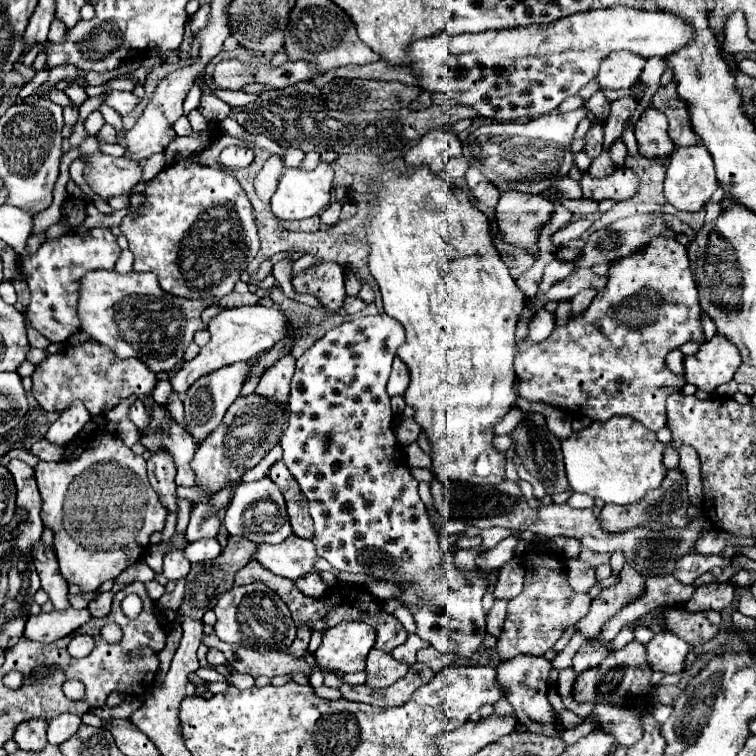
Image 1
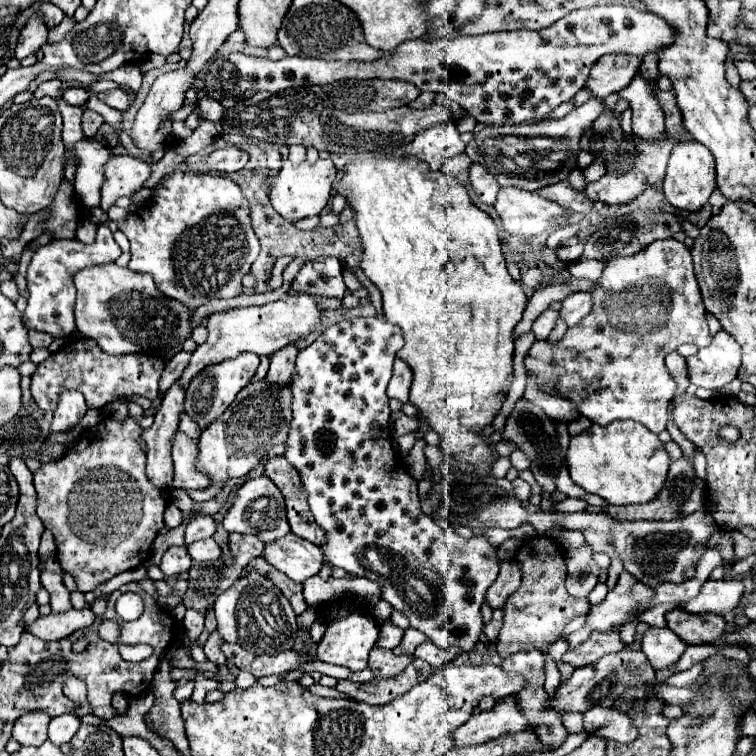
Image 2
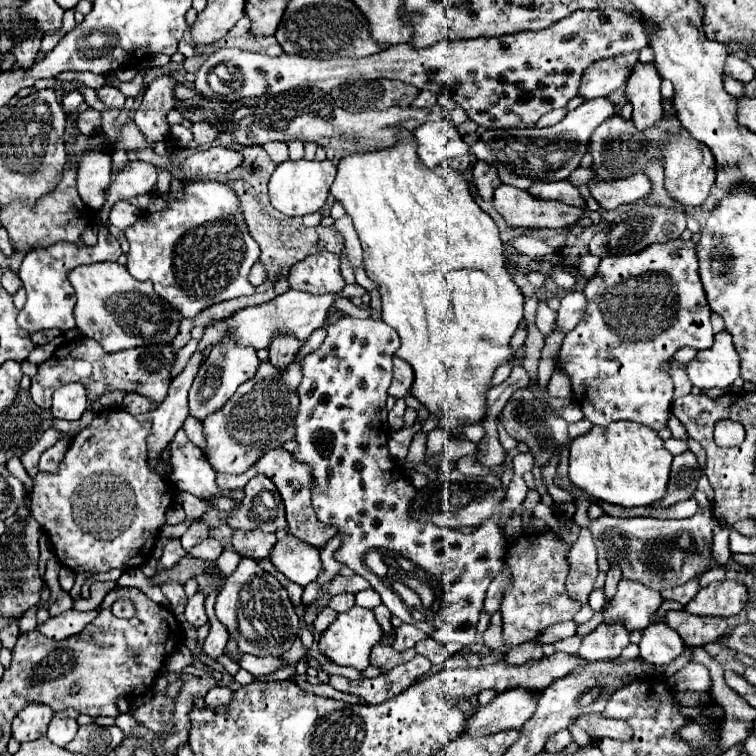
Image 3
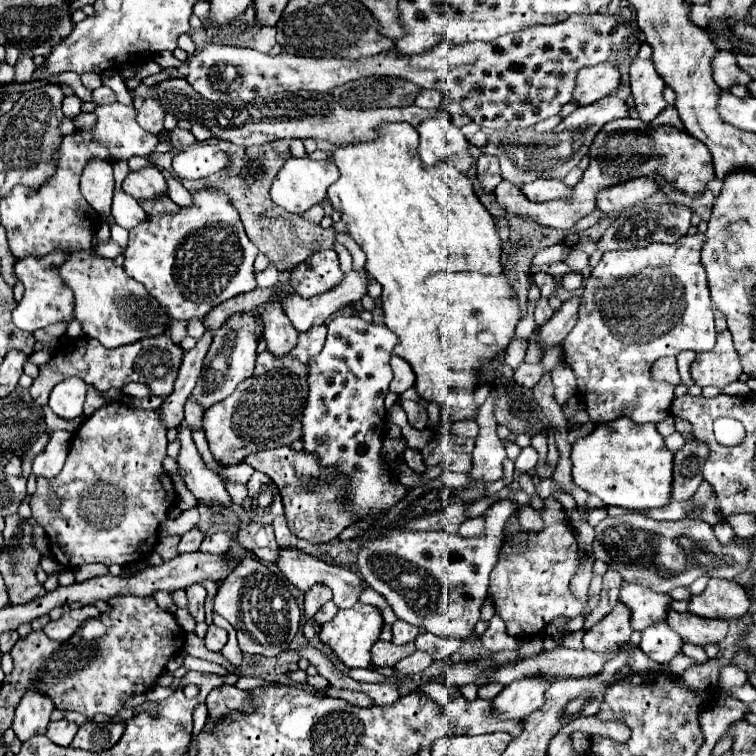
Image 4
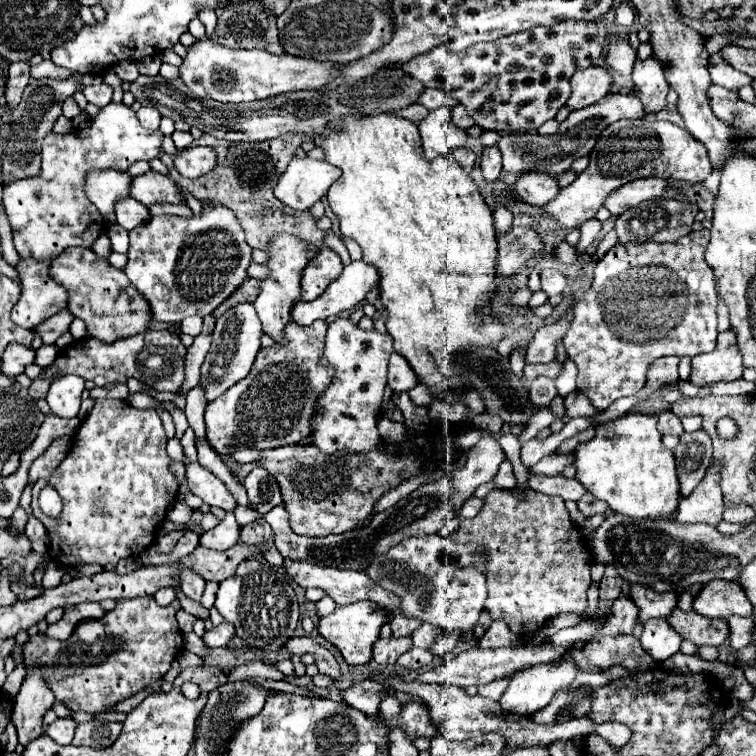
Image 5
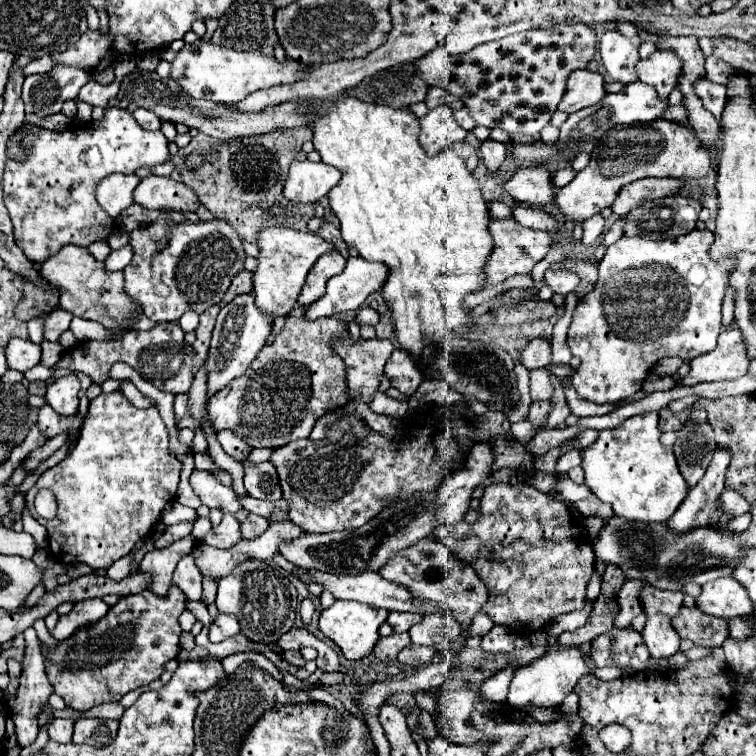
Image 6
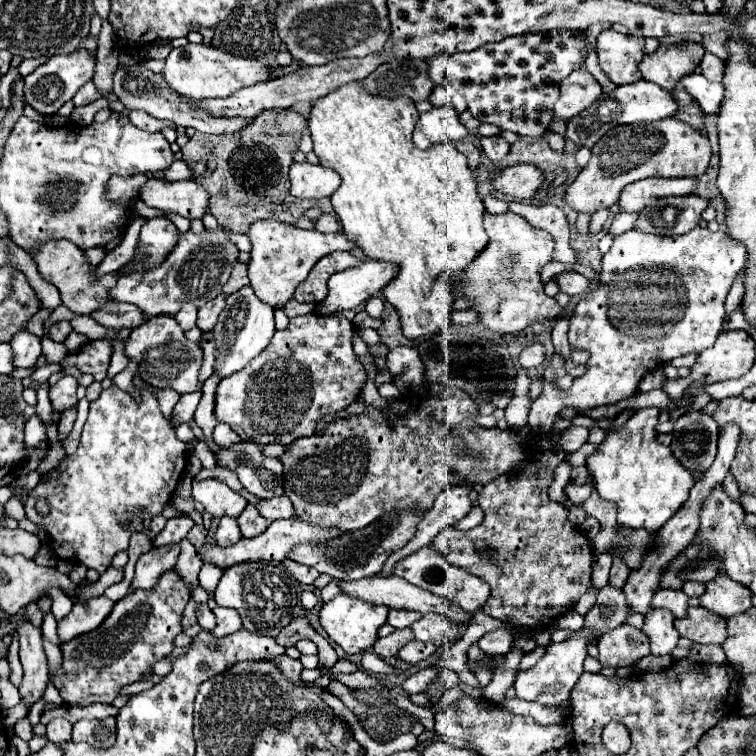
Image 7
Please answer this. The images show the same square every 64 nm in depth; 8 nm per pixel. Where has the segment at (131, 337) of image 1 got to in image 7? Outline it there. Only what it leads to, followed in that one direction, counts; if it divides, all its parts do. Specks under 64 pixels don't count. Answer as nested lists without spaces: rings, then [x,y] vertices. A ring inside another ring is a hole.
[[[56,240],[52,244],[46,242],[44,248],[40,248],[38,252],[32,252],[32,258],[34,258],[42,278],[52,282],[58,288],[62,306],[66,306],[68,310],[72,310],[76,314],[84,314],[84,316],[90,316],[92,312],[96,312],[110,300],[110,290],[116,286],[116,280],[120,276],[118,272],[114,272],[114,274],[104,274],[102,278],[96,278],[94,276],[96,268],[90,266],[86,252],[76,248],[76,244],[72,244],[68,240]]]

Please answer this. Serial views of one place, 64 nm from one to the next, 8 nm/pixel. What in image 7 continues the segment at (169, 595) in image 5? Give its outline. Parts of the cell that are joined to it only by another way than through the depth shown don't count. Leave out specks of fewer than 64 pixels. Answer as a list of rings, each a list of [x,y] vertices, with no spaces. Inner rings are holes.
[[[180,544],[154,548],[142,554],[142,558],[136,564],[136,576],[132,580],[132,588],[144,588],[144,590],[154,588],[158,576],[164,576],[164,572],[174,570],[178,554],[180,554]]]

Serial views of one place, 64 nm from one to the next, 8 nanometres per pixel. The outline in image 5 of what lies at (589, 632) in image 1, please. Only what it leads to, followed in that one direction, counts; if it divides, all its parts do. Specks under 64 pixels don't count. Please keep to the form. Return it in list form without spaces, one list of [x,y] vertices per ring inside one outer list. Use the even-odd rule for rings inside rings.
[[[630,584],[630,596],[638,606],[638,622],[644,624],[650,618],[666,618],[672,614],[678,602],[676,592],[654,592],[644,584]]]

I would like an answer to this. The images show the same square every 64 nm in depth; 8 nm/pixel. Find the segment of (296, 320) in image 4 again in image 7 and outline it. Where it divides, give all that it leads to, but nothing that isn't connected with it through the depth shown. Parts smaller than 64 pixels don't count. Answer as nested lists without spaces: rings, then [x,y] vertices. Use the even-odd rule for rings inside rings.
[[[362,260],[352,270],[342,270],[328,280],[328,296],[316,306],[318,314],[336,314],[352,310],[366,302],[398,274],[398,266],[390,262]]]

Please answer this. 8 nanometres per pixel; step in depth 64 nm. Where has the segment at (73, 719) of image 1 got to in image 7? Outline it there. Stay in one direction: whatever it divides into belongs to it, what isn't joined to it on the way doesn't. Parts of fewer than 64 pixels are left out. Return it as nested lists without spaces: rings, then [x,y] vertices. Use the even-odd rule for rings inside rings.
[[[54,718],[48,726],[46,726],[46,736],[50,742],[68,742],[70,740],[70,732],[72,732],[72,724],[64,718]]]

